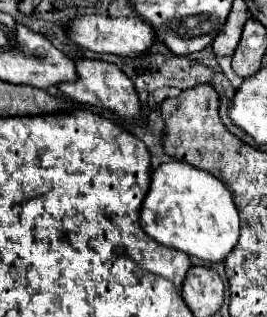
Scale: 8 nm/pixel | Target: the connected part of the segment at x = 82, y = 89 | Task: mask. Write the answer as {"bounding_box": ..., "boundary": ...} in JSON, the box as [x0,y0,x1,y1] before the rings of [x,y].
{"bounding_box":[57,59,139,119],"boundary":[[[75,59],[75,69],[77,69],[75,81],[65,81],[65,83],[57,85],[61,95],[65,95],[67,99],[73,99],[75,103],[81,103],[81,105],[117,111],[125,119],[135,117],[139,113],[137,91],[133,87],[131,79],[119,67],[105,63],[105,61],[99,61],[99,59]]]}

